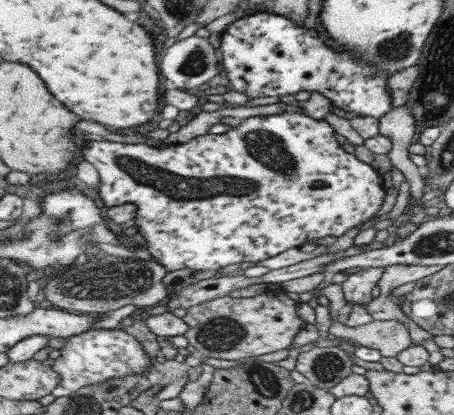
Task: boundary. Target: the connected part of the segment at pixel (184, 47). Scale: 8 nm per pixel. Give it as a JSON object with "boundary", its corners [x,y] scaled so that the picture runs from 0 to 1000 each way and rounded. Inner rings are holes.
{"boundary":[[[456,89],[374,99],[355,137],[355,181],[392,217],[419,219],[452,205],[480,178],[478,118]]]}

